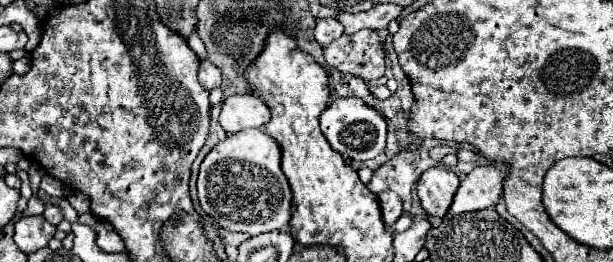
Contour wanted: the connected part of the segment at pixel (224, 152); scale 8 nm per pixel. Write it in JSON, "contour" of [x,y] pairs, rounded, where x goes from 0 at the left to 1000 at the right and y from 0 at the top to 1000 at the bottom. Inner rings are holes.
{"contour":[[[395,496],[356,542],[323,664],[330,802],[365,878],[398,885],[408,908],[463,878],[476,824],[476,725],[457,641],[457,565],[431,496]]]}

